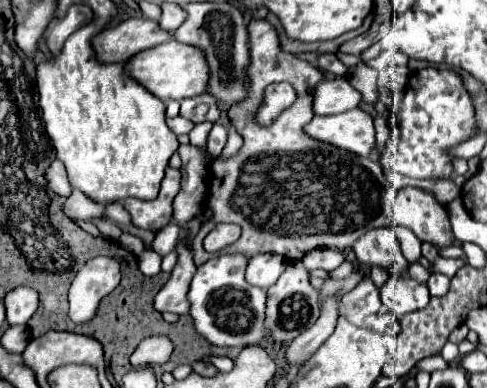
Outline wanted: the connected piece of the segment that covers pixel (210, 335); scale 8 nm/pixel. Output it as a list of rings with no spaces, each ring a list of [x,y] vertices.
[[[222,254],[206,264],[198,266],[190,290],[190,316],[194,320],[194,328],[200,336],[204,336],[210,344],[220,348],[248,348],[258,346],[266,336],[266,292],[262,288],[254,288],[246,282],[244,272],[248,264],[248,256],[242,254]]]

